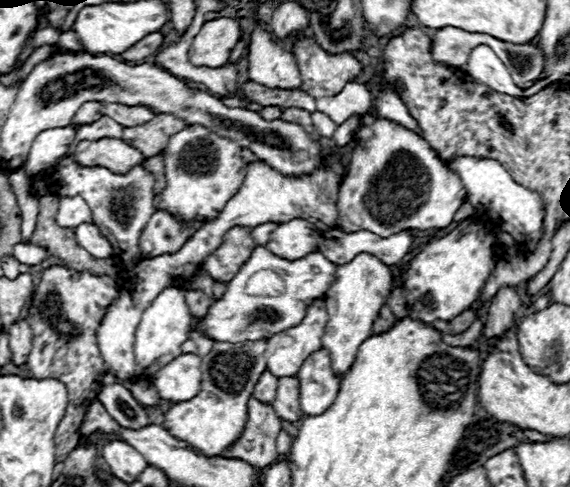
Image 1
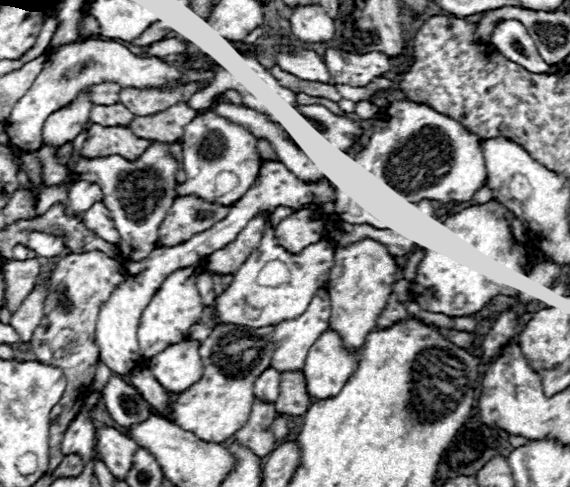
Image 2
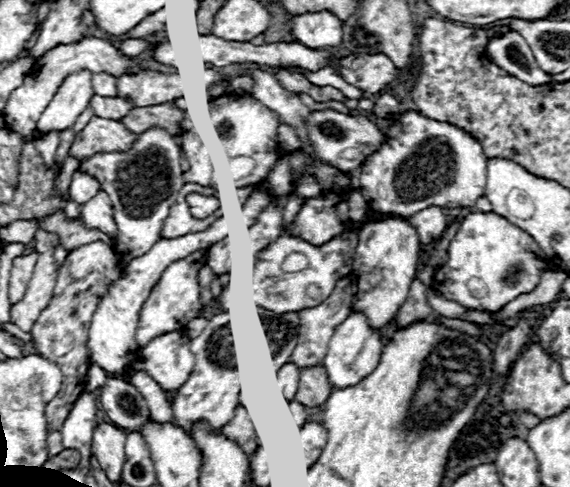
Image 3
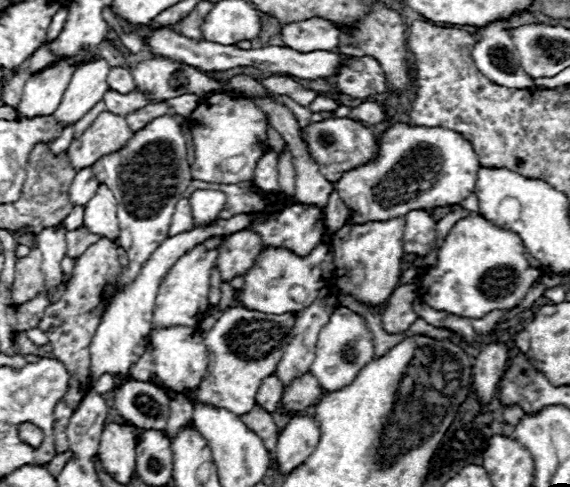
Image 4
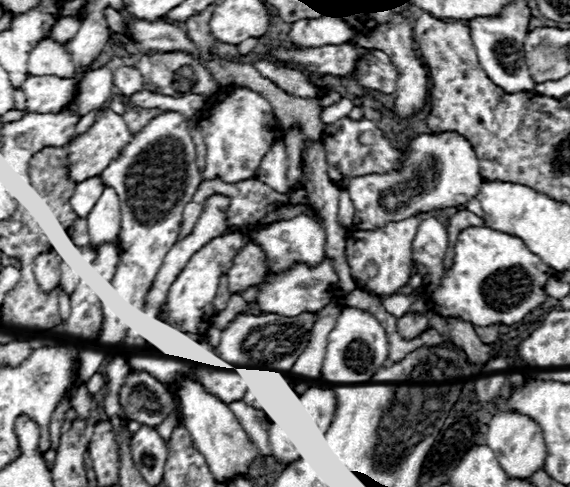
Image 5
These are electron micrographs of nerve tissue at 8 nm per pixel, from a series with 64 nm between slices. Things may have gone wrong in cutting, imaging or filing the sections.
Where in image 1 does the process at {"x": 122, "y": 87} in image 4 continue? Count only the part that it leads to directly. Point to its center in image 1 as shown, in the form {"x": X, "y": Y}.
{"x": 89, "y": 113}

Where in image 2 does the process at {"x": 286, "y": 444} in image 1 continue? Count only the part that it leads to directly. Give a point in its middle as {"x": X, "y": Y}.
{"x": 280, "y": 428}

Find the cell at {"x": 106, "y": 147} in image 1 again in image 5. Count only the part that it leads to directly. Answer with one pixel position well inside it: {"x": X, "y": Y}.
{"x": 88, "y": 155}

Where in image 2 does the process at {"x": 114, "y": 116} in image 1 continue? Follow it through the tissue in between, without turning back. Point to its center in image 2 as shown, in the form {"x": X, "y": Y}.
{"x": 143, "y": 102}

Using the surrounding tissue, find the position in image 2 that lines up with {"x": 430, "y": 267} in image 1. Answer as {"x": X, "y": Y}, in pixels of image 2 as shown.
{"x": 434, "y": 263}

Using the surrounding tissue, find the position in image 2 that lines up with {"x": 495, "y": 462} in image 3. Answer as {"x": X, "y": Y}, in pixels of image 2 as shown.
{"x": 477, "y": 475}

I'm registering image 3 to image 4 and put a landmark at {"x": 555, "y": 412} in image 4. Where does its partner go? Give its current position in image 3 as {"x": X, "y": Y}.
{"x": 567, "y": 408}

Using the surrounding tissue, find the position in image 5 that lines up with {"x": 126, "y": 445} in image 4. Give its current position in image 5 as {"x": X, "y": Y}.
{"x": 119, "y": 440}

